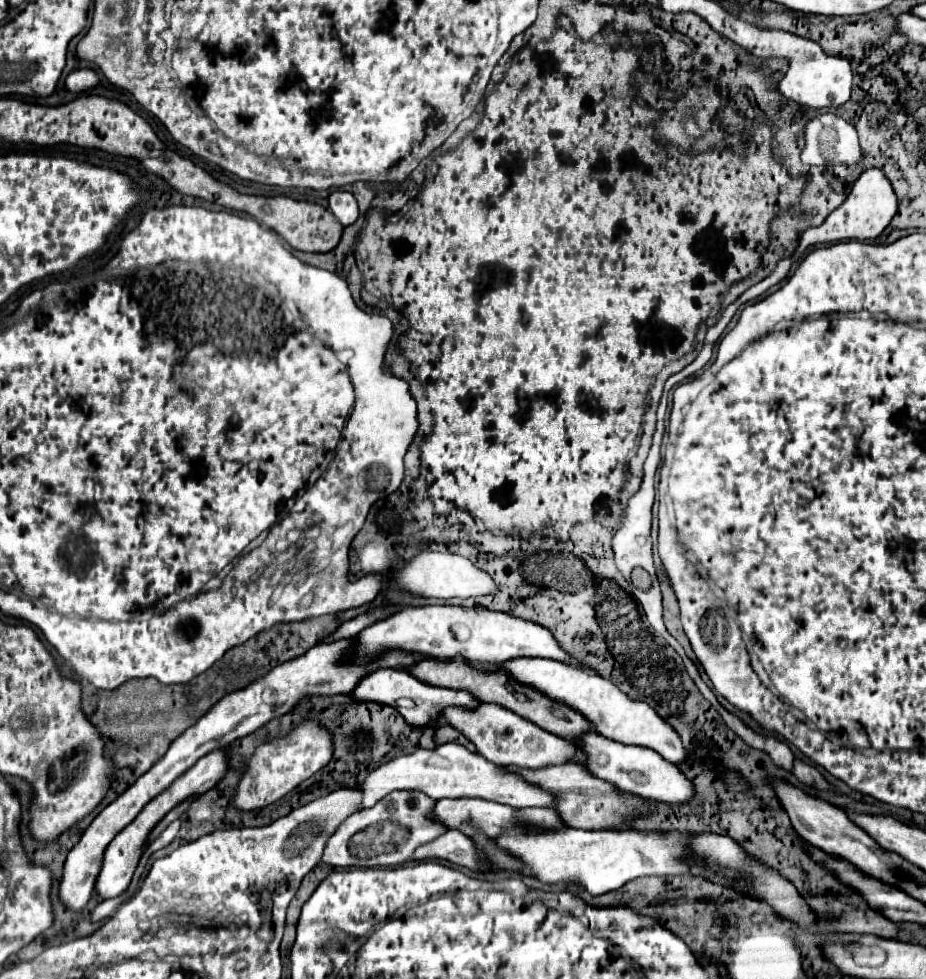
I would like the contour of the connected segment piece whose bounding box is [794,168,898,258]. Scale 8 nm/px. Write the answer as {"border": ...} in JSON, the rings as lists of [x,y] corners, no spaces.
{"border":[[[870,168],[862,172],[862,176],[856,180],[844,204],[840,204],[820,226],[808,228],[802,234],[800,246],[794,258],[800,258],[802,252],[814,244],[828,244],[828,242],[840,242],[840,240],[876,240],[882,234],[882,230],[890,224],[896,210],[898,210],[898,200],[890,182],[884,178],[882,170]]]}

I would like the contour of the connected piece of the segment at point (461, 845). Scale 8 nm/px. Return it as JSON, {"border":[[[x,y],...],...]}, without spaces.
{"border":[[[448,830],[448,834],[436,838],[430,844],[424,844],[414,852],[414,860],[426,860],[426,858],[442,858],[452,864],[480,872],[480,858],[476,858],[476,844],[460,830]]]}

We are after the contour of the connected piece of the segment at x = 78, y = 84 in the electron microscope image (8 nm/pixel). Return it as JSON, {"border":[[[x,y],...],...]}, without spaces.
{"border":[[[92,68],[72,70],[66,78],[66,88],[70,92],[86,92],[98,84],[98,74]]]}

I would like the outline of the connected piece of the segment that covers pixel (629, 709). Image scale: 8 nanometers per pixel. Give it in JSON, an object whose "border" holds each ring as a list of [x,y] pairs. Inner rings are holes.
{"border":[[[516,658],[516,660],[508,660],[504,664],[494,664],[490,668],[502,668],[516,682],[534,686],[536,690],[548,694],[550,698],[566,702],[568,706],[572,706],[574,710],[584,714],[592,722],[594,730],[606,738],[612,738],[612,740],[624,742],[624,744],[638,744],[638,746],[654,748],[666,760],[670,760],[674,764],[682,764],[688,756],[680,734],[650,704],[628,698],[610,680],[606,680],[598,674],[588,674],[590,670],[576,668],[576,666],[570,666],[564,662],[556,662],[556,660],[546,660],[546,658]]]}

